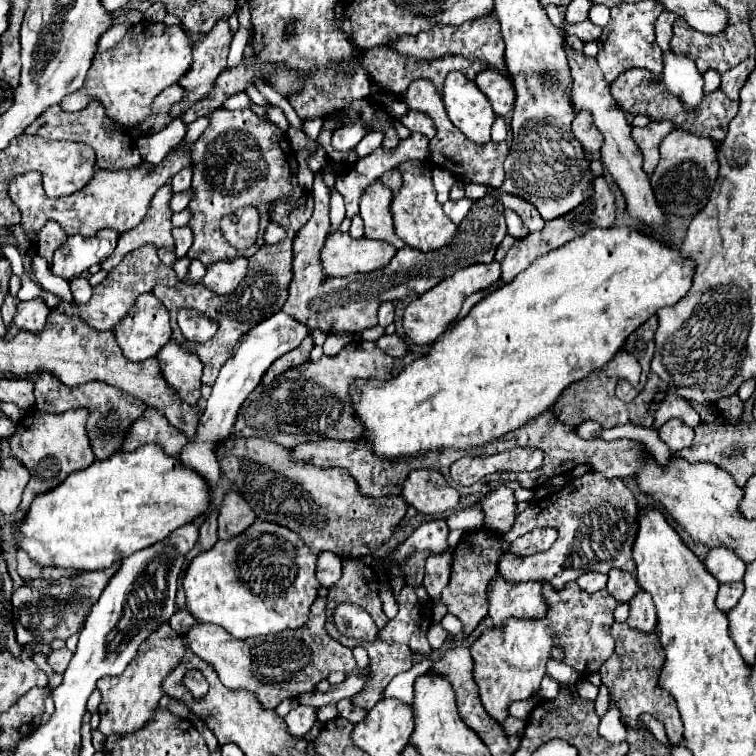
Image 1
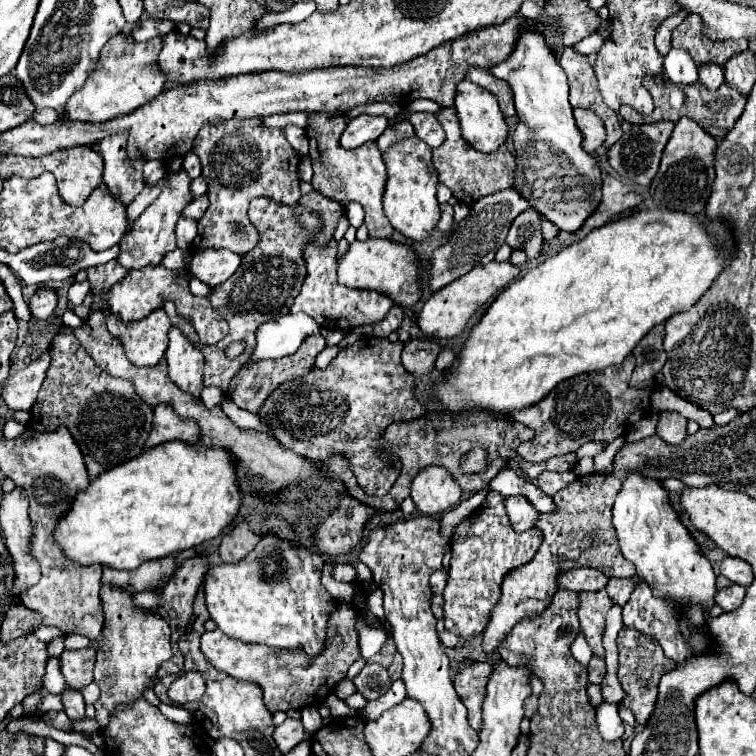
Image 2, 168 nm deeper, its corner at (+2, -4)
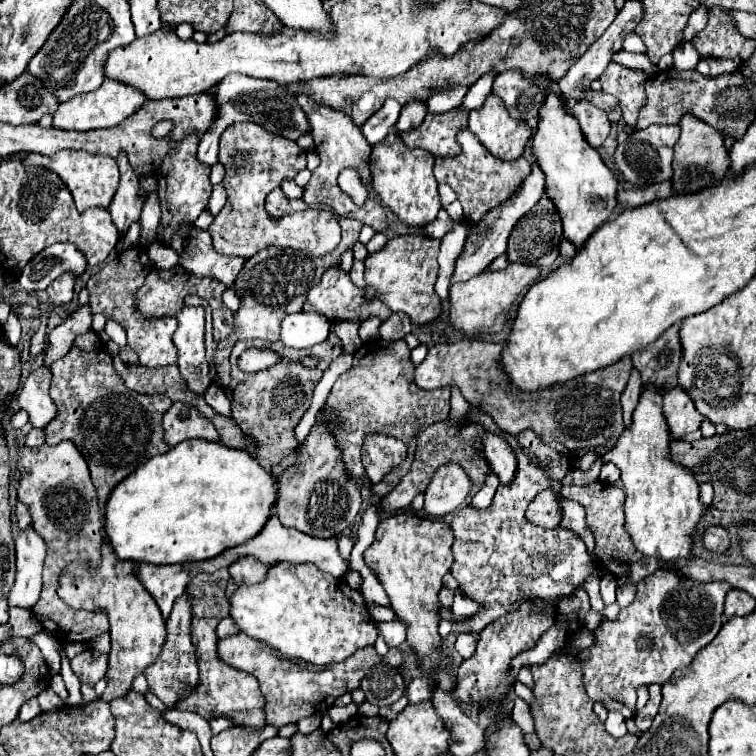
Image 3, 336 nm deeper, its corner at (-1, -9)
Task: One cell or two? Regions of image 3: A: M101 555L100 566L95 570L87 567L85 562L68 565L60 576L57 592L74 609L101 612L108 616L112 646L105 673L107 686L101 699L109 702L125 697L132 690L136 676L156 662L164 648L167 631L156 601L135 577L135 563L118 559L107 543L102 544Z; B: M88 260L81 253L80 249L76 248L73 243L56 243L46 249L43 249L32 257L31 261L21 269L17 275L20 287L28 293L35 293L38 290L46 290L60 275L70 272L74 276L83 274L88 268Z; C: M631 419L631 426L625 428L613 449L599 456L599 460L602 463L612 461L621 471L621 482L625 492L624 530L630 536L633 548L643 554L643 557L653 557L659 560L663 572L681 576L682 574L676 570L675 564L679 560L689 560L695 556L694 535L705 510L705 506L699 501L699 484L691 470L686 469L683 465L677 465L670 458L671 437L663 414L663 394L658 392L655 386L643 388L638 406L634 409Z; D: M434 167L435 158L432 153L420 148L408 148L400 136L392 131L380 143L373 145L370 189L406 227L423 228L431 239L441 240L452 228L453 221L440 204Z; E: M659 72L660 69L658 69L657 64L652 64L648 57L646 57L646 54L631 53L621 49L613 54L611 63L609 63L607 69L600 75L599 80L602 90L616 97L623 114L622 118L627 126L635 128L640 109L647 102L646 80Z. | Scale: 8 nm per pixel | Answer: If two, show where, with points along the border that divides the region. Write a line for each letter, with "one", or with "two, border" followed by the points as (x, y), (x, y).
A: one
B: one
C: one
D: two, border (442, 207), (437, 212), (435, 218), (422, 227)
E: two, border (611, 62), (617, 62), (629, 68), (637, 68), (649, 78)

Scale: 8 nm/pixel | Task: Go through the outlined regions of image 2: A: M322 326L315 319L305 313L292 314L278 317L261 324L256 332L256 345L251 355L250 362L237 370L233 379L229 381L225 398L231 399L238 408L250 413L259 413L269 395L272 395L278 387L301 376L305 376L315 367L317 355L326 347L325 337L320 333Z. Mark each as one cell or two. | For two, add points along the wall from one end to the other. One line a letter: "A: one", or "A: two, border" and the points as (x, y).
A: two, border (319, 333), (310, 335), (292, 354), (275, 358), (254, 359), (250, 362)

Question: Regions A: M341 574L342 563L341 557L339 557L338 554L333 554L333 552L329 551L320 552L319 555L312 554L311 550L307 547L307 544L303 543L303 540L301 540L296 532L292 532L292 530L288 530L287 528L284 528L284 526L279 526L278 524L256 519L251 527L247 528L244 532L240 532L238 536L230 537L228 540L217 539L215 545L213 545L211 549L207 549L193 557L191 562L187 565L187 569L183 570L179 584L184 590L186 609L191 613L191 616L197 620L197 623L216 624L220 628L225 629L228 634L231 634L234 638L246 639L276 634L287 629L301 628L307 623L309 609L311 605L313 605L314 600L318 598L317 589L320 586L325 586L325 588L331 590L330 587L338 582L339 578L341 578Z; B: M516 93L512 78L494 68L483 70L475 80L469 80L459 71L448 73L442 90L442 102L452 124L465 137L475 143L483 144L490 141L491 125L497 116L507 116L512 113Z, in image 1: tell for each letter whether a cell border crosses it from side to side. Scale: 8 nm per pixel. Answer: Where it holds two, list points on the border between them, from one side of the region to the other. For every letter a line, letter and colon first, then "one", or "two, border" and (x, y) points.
A: two, border (317, 555), (315, 560), (315, 578), (320, 585)
B: two, border (473, 81), (488, 100), (496, 116)

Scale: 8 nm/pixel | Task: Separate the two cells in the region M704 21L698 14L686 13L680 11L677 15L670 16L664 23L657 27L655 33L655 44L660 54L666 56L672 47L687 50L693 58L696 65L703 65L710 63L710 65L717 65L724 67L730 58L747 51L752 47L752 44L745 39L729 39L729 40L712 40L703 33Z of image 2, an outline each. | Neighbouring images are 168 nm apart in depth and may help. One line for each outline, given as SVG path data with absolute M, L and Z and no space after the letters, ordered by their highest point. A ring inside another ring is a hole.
M680 11L677 15L670 16L669 19L666 19L664 23L660 24L660 27L657 27L657 31L655 33L655 44L657 50L659 50L660 54L666 56L669 50L672 49L672 33L674 28L677 28L683 20L685 20L688 13L684 11Z
M688 13L672 33L672 47L690 52L696 65L710 63L724 67L730 58L752 47L745 39L712 40L703 33L703 28L702 18Z

